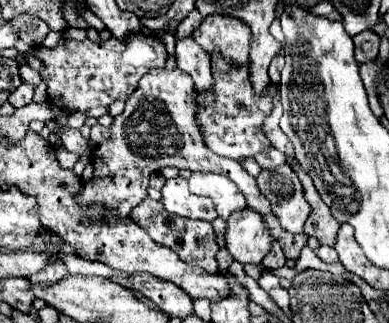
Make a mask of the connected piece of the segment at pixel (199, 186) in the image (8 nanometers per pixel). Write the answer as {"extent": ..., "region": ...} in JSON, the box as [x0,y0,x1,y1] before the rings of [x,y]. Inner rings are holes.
{"extent":[189,173,245,219],"region":[[[193,173],[189,179],[189,189],[191,193],[197,195],[205,195],[211,197],[211,201],[215,203],[215,209],[219,213],[221,219],[229,219],[229,215],[237,209],[245,209],[245,199],[243,195],[237,191],[235,183],[231,183],[227,177],[223,175],[215,175],[215,173]]]}

